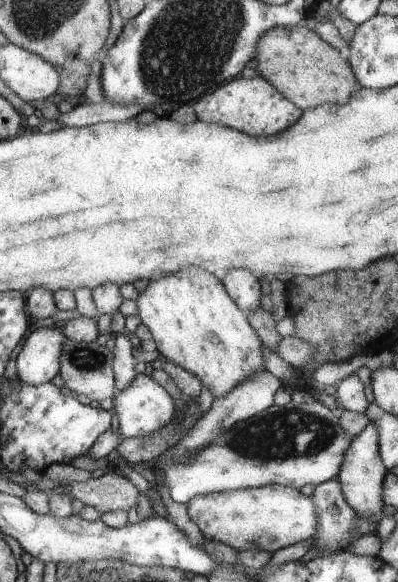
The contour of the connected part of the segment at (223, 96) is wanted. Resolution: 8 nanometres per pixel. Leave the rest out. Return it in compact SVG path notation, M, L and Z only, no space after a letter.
M239 75L237 78L223 82L215 88L215 91L208 92L203 99L196 100L193 104L196 116L202 122L223 124L255 137L275 135L279 131L285 131L303 115L298 105L287 99L287 96L261 75L251 79Z

